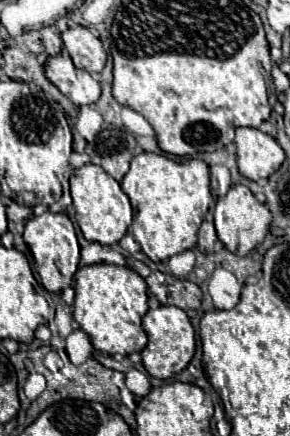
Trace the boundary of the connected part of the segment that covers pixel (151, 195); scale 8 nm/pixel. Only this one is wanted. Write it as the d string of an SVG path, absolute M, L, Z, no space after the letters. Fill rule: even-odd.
M144 151L134 155L130 171L124 175L120 185L134 209L132 235L136 239L126 234L119 242L124 250L132 254L142 247L152 261L166 261L176 253L196 247L198 227L212 201L210 171L202 159L170 159Z

